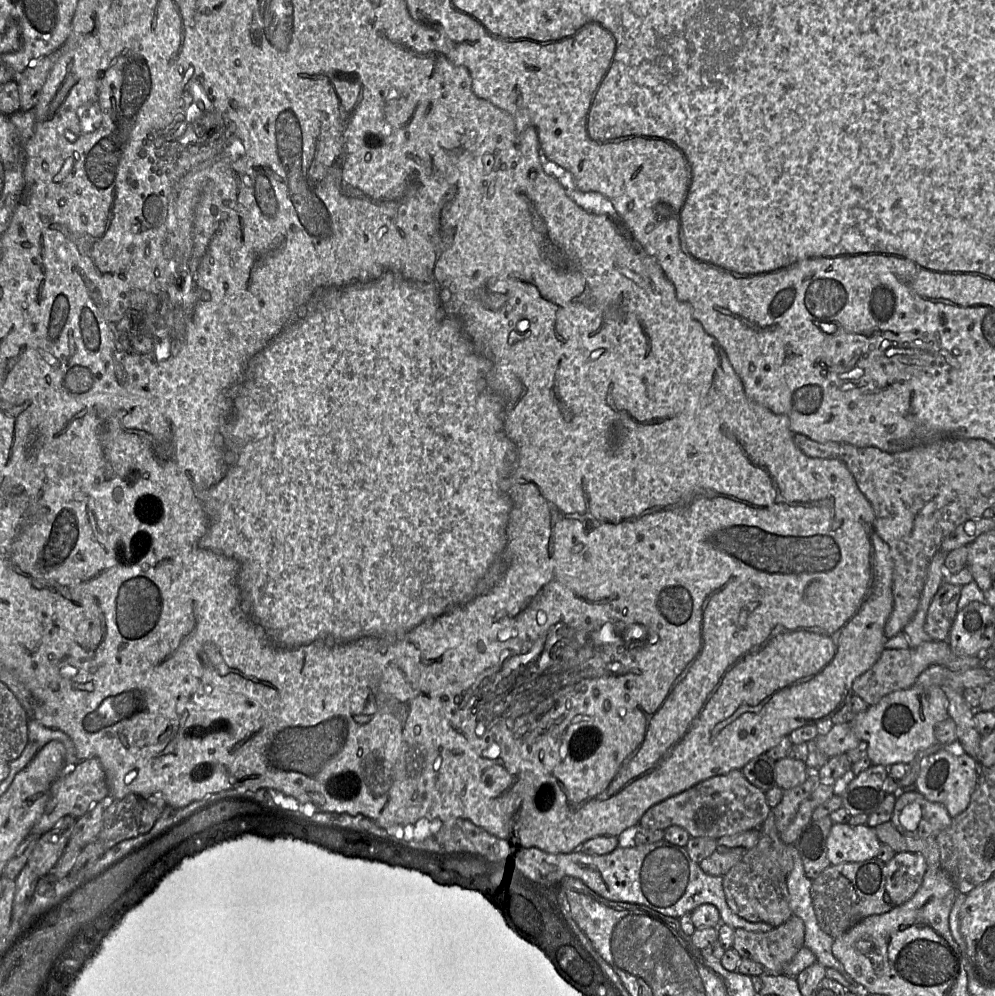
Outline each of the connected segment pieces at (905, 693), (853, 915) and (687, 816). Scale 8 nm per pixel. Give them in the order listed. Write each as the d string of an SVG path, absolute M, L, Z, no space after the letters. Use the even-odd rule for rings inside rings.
M917 686L892 692L862 711L849 722L861 741L868 743L867 756L872 764L890 767L897 763L911 763L919 752L935 745L935 727L949 718L949 701L939 686Z
M877 857L861 862L831 864L812 880L810 891L820 928L835 939L866 917L889 912L894 905L883 901L885 884L885 863Z
M732 770L727 774L706 779L651 806L640 818L637 829L664 830L667 827L676 825L686 830L691 837L719 839L723 836L731 836L751 829L759 829L771 810L772 808L766 802L765 793L749 783L741 770Z

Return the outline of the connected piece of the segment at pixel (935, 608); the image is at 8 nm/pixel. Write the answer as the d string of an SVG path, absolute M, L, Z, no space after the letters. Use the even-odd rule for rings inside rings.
M943 583L927 611L924 630L932 641L947 641L958 613L962 586Z

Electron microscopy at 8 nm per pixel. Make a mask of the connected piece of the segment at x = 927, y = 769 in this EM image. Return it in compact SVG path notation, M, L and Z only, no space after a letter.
M941 749L929 756L921 767L915 782L917 791L927 800L942 804L951 818L957 817L969 806L971 795L974 792L979 777L978 763L966 753L956 756Z

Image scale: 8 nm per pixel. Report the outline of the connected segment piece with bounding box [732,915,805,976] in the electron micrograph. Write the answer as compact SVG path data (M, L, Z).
M792 915L785 923L768 932L735 929L733 949L742 957L760 963L764 973L784 975L783 969L804 946L805 925Z

